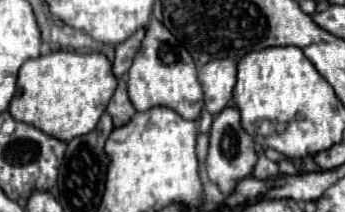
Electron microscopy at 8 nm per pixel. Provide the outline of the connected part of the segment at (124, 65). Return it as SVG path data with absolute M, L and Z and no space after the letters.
M138 28L128 40L124 40L122 44L118 44L118 48L116 48L116 58L114 58L114 64L112 64L114 74L116 74L118 78L120 78L124 72L130 70L130 66L132 66L132 62L134 62L134 56L136 56L136 52L140 50L140 44L142 44L144 34L146 34L146 30L144 30L144 28Z

